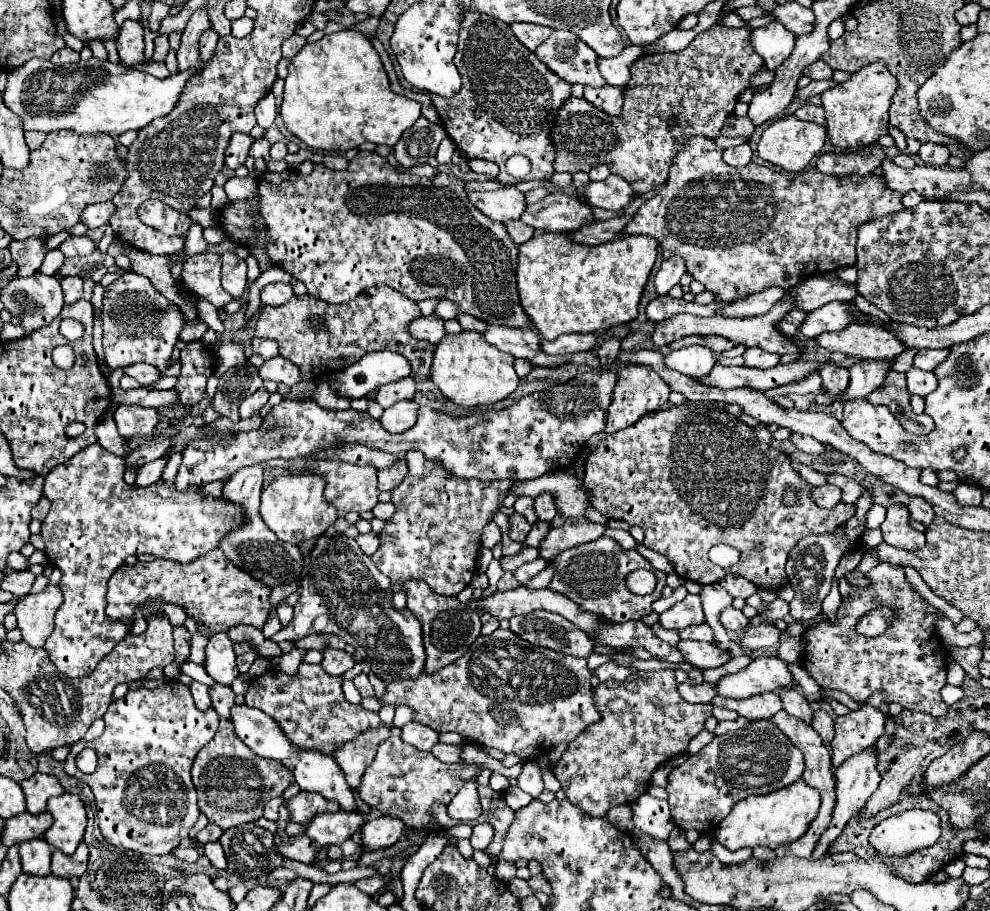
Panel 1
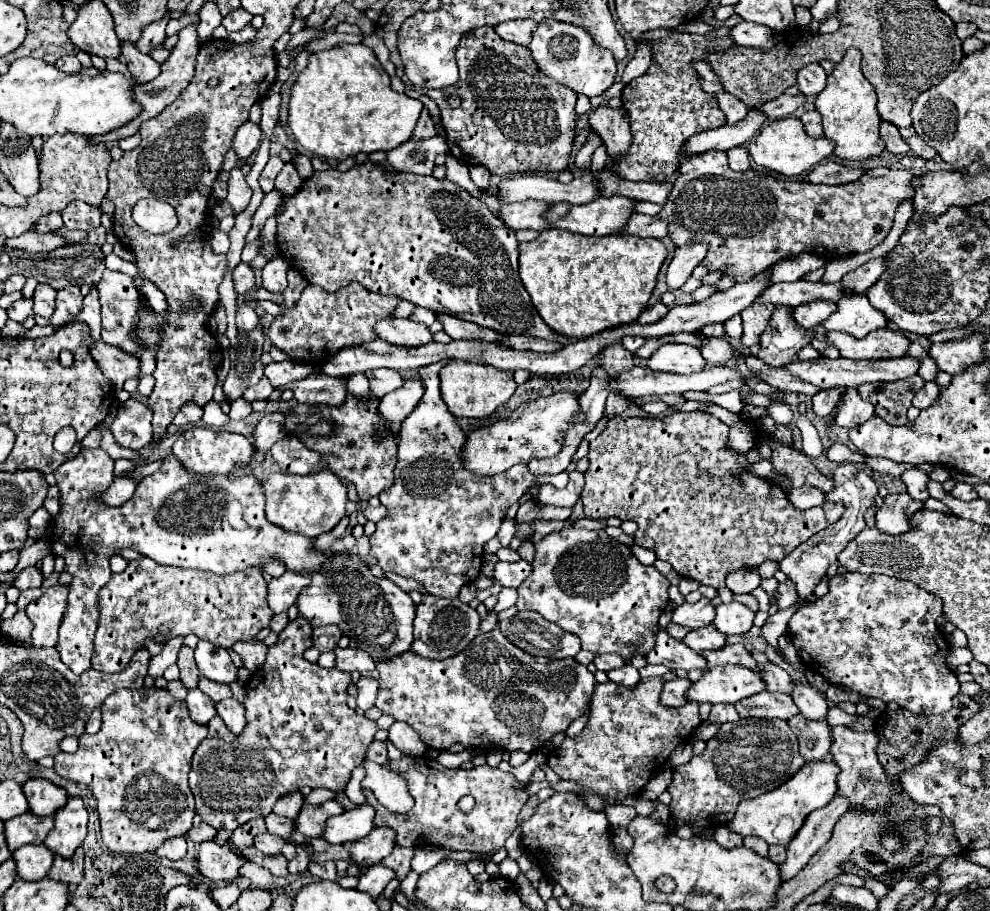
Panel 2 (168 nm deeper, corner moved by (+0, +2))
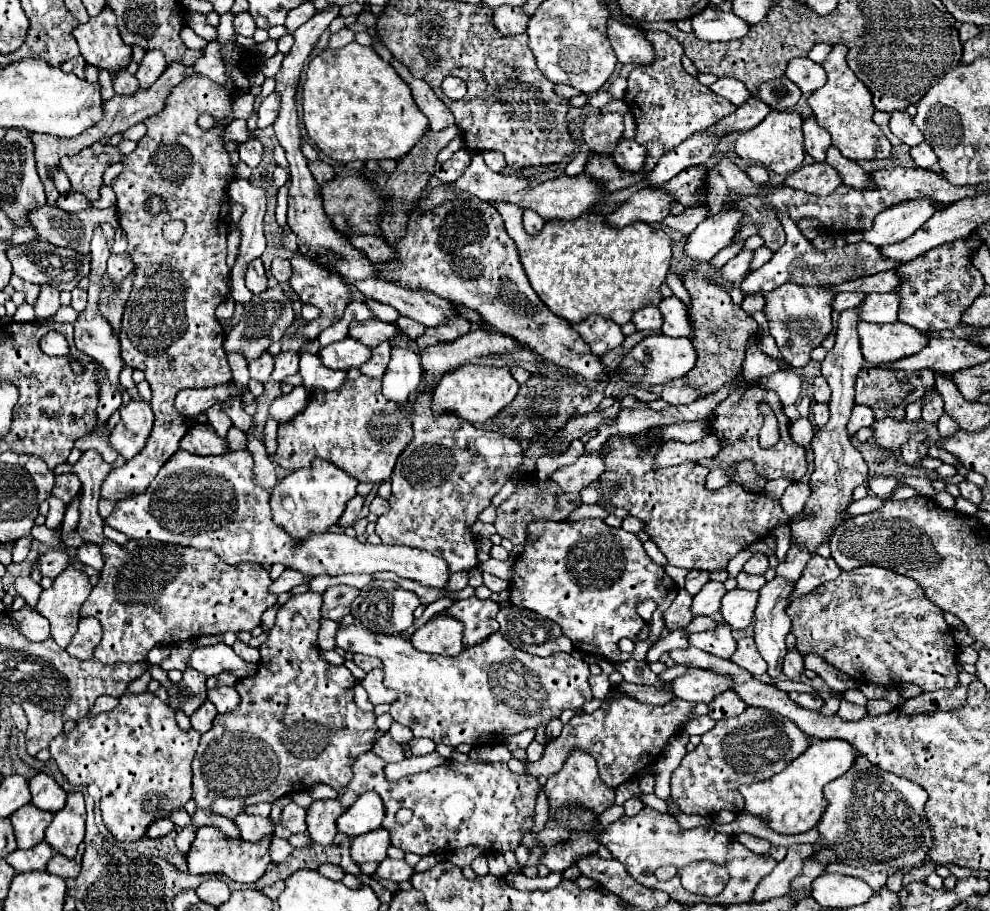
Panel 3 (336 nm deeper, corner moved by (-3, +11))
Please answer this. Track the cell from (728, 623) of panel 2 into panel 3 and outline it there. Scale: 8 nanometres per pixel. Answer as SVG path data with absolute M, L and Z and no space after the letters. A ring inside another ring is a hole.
M733 589L725 593L721 601L721 615L731 625L731 629L745 629L751 625L757 599L759 593L745 589Z

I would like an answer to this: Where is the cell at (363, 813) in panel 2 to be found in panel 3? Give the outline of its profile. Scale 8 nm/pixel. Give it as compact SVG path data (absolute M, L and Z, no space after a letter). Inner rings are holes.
M363 793L337 821L339 831L345 835L363 835L381 827L385 817L385 805L377 793Z

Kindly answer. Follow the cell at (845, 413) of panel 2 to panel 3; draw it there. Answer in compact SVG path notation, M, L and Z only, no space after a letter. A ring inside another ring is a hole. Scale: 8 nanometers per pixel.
M855 405L855 407L853 407L853 415L851 415L849 423L847 423L847 433L849 433L849 437L853 439L855 433L857 433L861 427L871 427L873 421L875 421L875 419L873 419L871 409L867 409L865 405Z

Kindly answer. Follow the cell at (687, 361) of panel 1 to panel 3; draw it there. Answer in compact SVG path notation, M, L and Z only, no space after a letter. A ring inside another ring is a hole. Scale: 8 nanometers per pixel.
M645 337L637 347L633 347L625 359L621 361L621 369L619 369L619 377L627 383L641 383L641 385L663 385L669 383L673 379L683 377L685 373L689 373L695 365L695 349L691 345L691 341L687 337Z

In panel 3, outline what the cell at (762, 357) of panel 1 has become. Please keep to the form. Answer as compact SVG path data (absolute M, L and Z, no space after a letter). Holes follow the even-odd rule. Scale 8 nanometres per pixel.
M781 285L769 293L763 293L765 307L763 313L769 321L769 333L775 339L779 351L793 367L805 367L811 363L811 351L819 347L831 333L831 303L835 299L835 289L811 289L801 285Z

